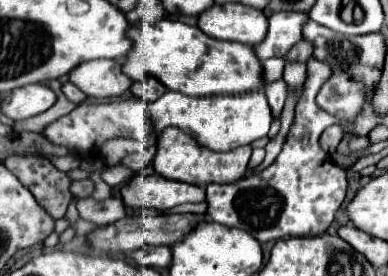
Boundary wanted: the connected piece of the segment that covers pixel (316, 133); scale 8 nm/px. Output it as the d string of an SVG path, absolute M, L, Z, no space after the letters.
M311 56L307 60L307 82L295 106L295 120L281 154L265 170L243 176L233 184L207 184L205 190L209 220L241 228L259 242L285 236L317 236L331 226L335 212L345 198L347 174L319 146L321 132L331 124L339 124L337 118L325 114L325 110L315 104L315 94L327 78L329 66Z

